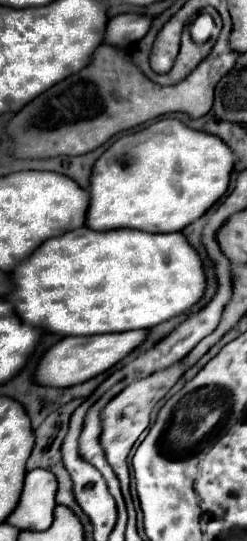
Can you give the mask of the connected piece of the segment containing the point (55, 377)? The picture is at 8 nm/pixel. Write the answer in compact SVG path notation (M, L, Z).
M131 330L125 334L101 334L93 338L67 336L43 354L37 366L37 372L35 372L35 380L43 386L55 386L55 388L67 388L73 384L81 384L89 378L95 378L97 374L107 372L117 362L121 362L147 338L147 334L149 334L147 330Z

